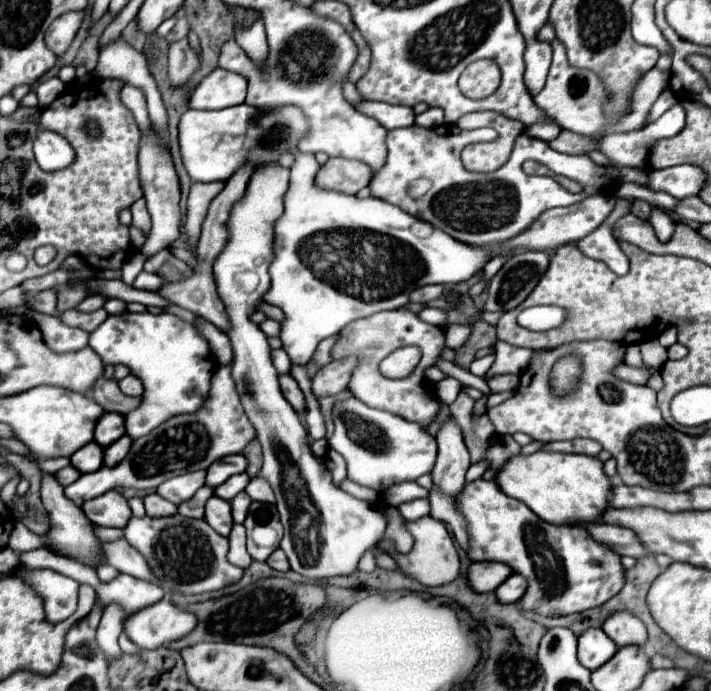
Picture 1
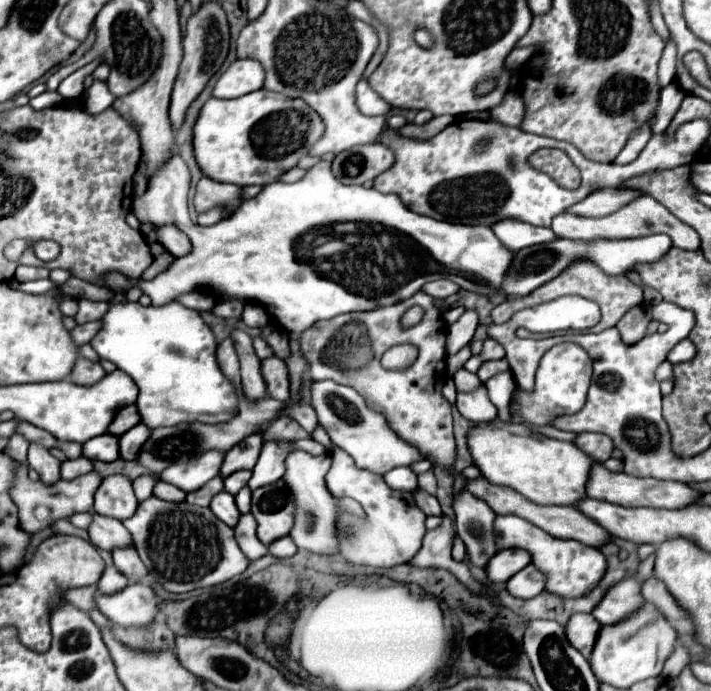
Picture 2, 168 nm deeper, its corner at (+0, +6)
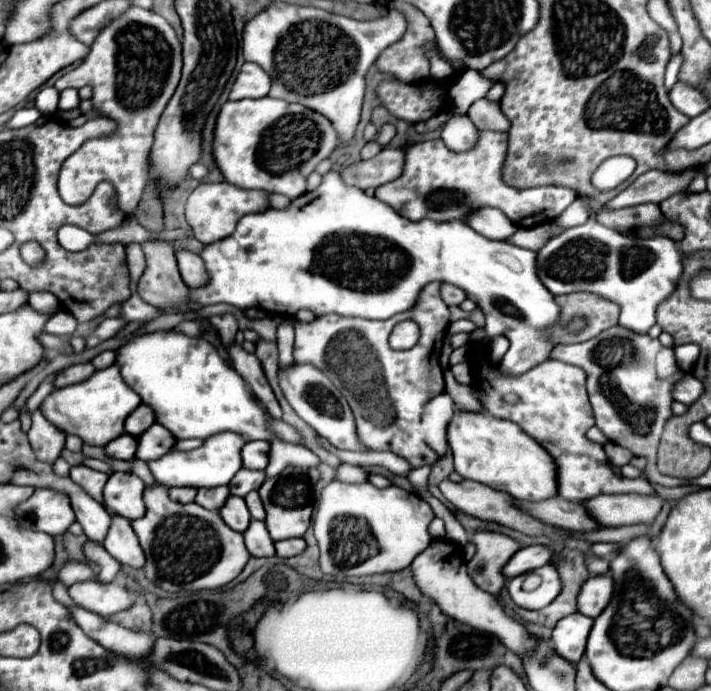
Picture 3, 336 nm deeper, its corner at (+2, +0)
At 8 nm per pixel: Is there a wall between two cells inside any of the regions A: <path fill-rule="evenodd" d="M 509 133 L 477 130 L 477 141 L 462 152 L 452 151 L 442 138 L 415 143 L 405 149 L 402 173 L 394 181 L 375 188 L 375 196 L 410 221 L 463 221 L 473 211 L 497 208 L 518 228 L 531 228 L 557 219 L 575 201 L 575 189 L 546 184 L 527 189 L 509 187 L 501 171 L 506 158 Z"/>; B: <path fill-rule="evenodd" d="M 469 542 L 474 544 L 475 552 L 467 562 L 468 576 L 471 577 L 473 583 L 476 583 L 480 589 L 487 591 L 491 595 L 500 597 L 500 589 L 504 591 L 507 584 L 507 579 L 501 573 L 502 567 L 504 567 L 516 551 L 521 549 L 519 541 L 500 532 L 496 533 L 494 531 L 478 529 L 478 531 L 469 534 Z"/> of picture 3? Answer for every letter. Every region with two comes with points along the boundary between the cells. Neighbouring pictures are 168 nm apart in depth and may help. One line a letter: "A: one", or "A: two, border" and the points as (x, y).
A: one
B: one

